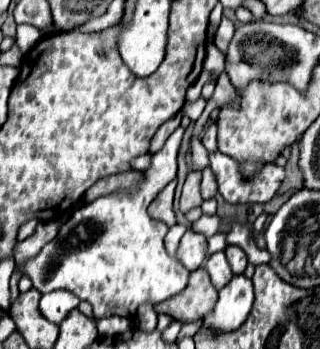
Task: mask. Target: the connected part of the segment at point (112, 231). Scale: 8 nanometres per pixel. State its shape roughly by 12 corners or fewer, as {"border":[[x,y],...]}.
{"border":[[184,129],[136,187],[76,209],[18,267],[94,319],[186,287],[148,205],[176,177]]}

